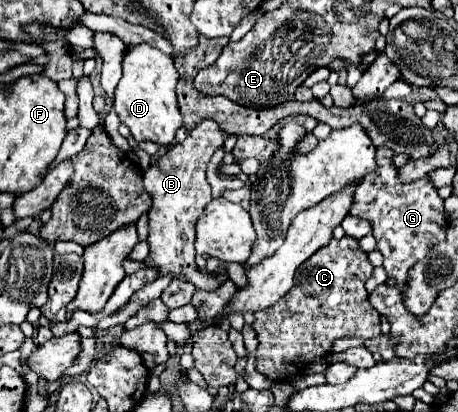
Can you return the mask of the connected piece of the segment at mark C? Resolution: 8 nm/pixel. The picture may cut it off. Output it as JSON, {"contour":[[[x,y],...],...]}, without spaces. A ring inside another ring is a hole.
{"contour":[[[343,236],[341,240],[331,238],[327,246],[305,260],[295,274],[291,292],[273,306],[255,312],[253,330],[259,338],[257,372],[275,382],[287,382],[291,376],[303,374],[309,360],[329,354],[335,338],[379,336],[379,312],[369,304],[365,290],[371,272],[373,266],[367,254],[359,248],[359,240],[351,236]]]}

